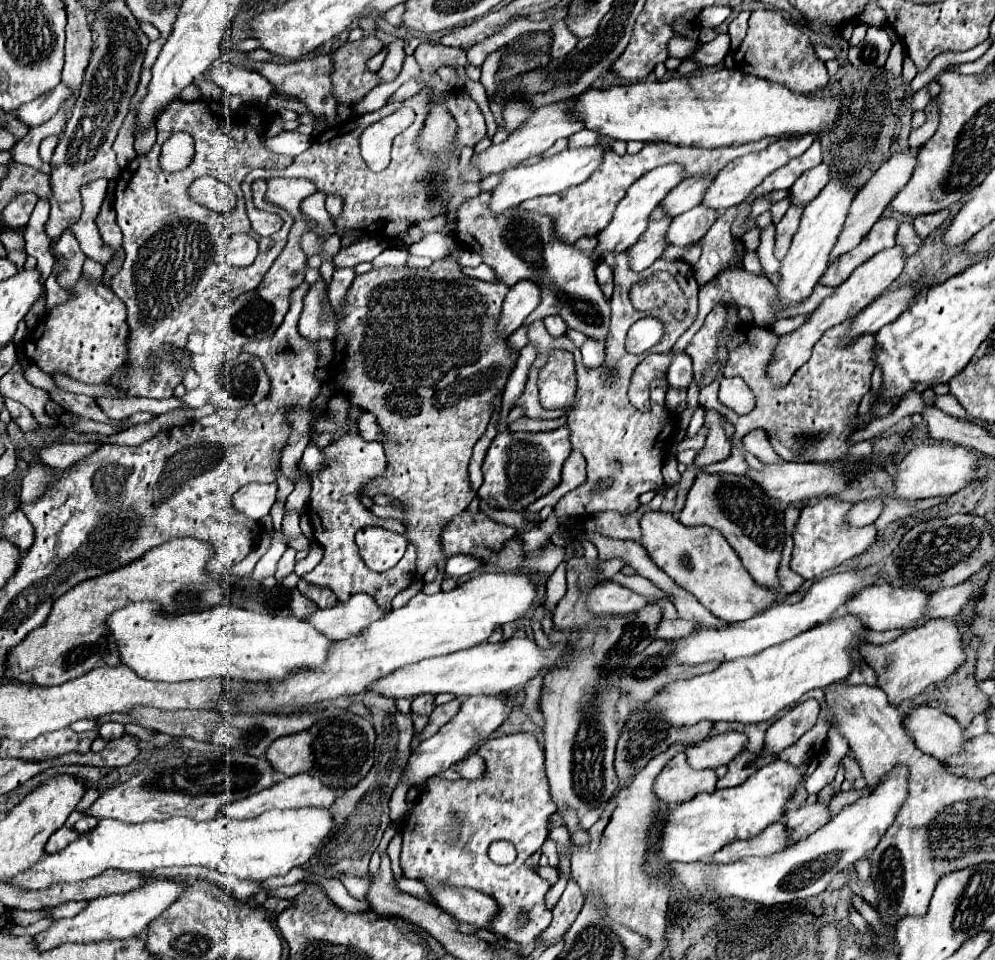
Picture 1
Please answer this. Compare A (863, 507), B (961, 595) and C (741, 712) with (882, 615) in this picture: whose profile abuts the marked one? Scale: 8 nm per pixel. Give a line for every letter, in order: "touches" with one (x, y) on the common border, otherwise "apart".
A: apart
B: touches (925, 607)
C: touches (857, 619)

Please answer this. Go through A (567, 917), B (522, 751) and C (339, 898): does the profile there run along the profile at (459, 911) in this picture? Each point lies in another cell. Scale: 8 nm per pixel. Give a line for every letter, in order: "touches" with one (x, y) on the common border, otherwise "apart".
A: apart
B: touches (490, 896)
C: apart

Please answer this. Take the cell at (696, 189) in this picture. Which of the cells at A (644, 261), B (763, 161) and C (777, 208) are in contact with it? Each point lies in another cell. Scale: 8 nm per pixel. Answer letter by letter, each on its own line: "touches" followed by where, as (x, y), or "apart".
A: touches (665, 212)
B: touches (705, 190)
C: apart

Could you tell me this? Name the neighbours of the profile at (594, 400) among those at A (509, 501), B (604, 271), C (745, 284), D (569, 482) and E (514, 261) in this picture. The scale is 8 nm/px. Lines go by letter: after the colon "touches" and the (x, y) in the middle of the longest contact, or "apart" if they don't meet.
A: touches (568, 437)
B: touches (613, 277)
C: touches (692, 323)
D: touches (585, 474)
E: touches (609, 321)

